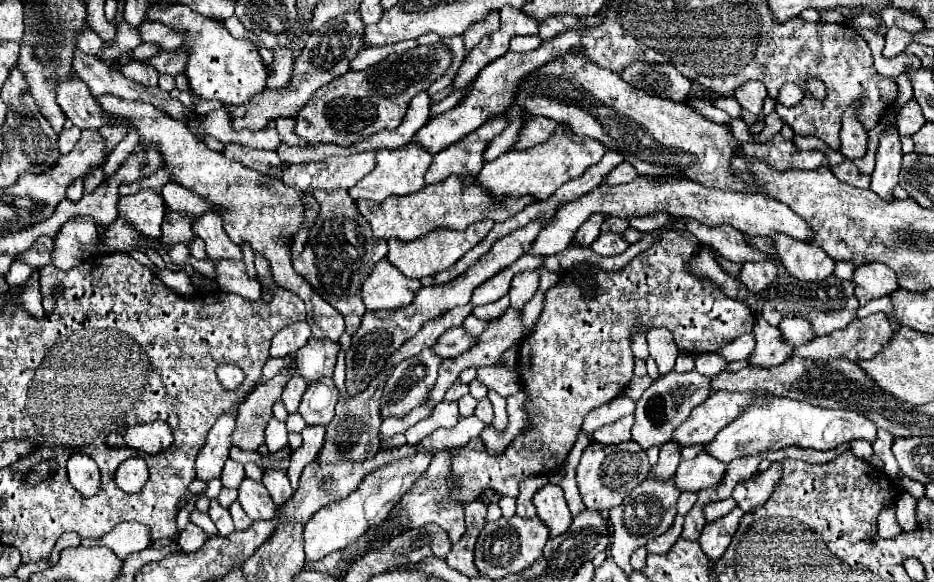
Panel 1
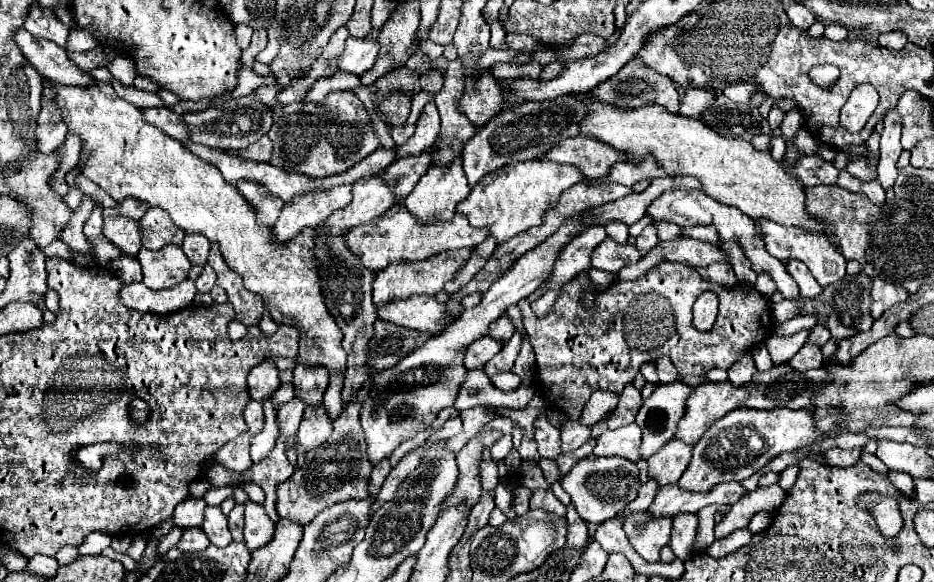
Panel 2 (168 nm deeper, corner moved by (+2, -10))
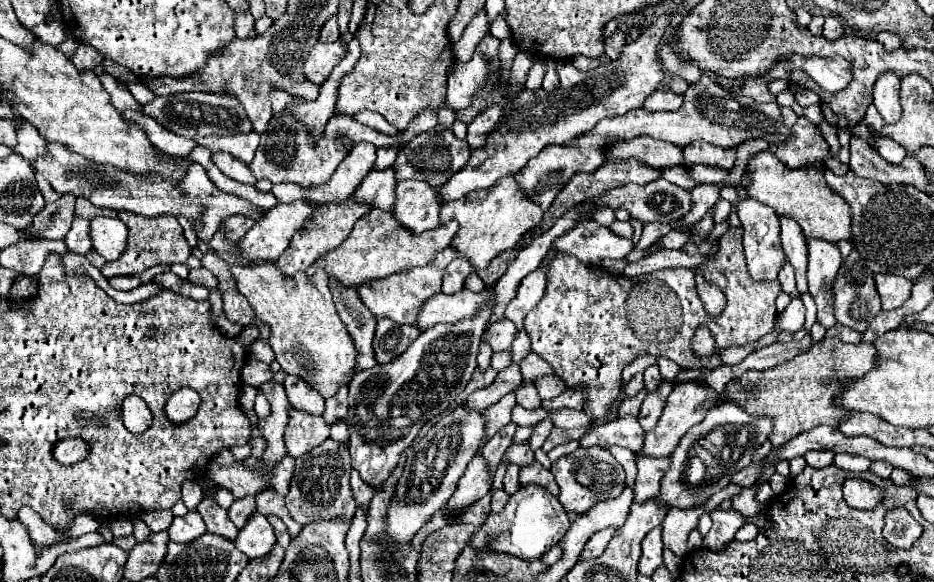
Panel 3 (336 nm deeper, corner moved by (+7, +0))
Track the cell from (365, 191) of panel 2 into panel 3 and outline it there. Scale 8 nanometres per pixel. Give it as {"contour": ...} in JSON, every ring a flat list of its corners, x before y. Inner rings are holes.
{"contour":[[353,195,339,203,323,203,319,207,317,217,313,217,313,221,309,225,305,225,305,231,293,235,293,241,277,259,277,267,289,277,295,275,297,271,305,271,309,265,313,265,313,261,317,261,317,257,323,257,331,249,339,247,345,241,345,237,351,233,355,221,361,219,363,215,367,215,369,211,371,211,371,205,365,201,355,201]]}

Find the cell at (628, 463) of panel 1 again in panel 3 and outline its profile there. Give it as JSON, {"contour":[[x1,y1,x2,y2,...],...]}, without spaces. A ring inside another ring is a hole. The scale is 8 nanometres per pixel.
{"contour":[[579,447,571,455,561,457,559,461,555,461,551,465,551,473,555,475,555,481,561,489,559,503,567,511,573,511,573,513,579,513,579,515,587,513,599,501,619,497,625,489,625,471,623,471,623,467,617,463,617,459,611,455,611,451,607,451,603,447,589,447,589,449]]}

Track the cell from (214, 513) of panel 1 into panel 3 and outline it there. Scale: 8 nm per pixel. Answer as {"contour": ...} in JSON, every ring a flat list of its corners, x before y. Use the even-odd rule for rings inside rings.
{"contour":[[205,497,205,499,201,501,201,505,197,507,197,511,201,513,201,517,203,517,209,533,221,535,221,537,227,537,227,539,235,541,237,529,235,529,235,525,231,523,231,519,227,517,227,511,225,511,223,507,219,507,213,497]]}

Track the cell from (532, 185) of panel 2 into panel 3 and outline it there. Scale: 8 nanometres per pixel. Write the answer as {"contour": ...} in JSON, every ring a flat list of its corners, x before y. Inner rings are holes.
{"contour":[[513,173,501,177,501,181,487,189,473,191,463,199,445,201,441,205,441,223,447,223,449,219,457,219,461,223,461,229,451,245,459,251,459,255,467,257,473,263,473,269,485,269,485,265,489,265,489,261,497,253,515,247,519,237,525,231,533,229,541,221,541,217,541,205,525,197]]}

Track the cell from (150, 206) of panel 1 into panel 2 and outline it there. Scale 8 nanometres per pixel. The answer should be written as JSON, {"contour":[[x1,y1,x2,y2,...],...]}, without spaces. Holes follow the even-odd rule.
{"contour":[[110,217,110,219,104,219,102,233,110,243,114,243,114,247,118,247,126,255,134,257,142,247,138,221,132,221,126,217]]}

